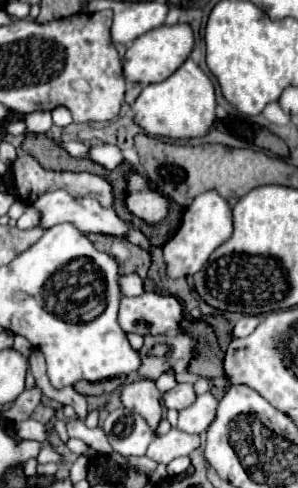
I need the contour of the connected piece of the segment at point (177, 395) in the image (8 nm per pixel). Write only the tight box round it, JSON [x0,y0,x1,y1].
[162,383,196,411]

